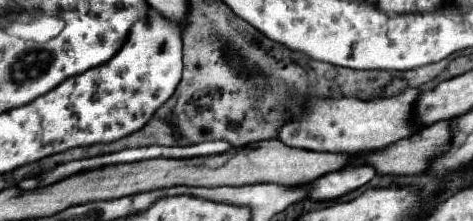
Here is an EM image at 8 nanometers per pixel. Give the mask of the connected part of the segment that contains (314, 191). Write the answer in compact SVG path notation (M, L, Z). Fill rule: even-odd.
M350 164L332 174L324 174L322 178L308 184L308 198L312 200L334 200L344 196L350 190L356 190L368 184L376 174L376 168L370 164Z

